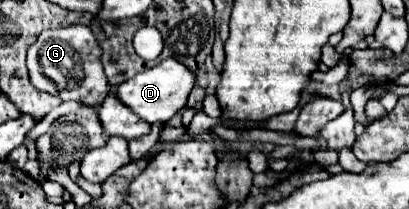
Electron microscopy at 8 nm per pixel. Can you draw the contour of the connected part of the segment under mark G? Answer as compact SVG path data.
M66 26L44 30L38 40L28 48L28 76L34 88L58 96L60 100L80 100L90 106L102 104L110 94L106 74L100 64L100 46L88 26Z

